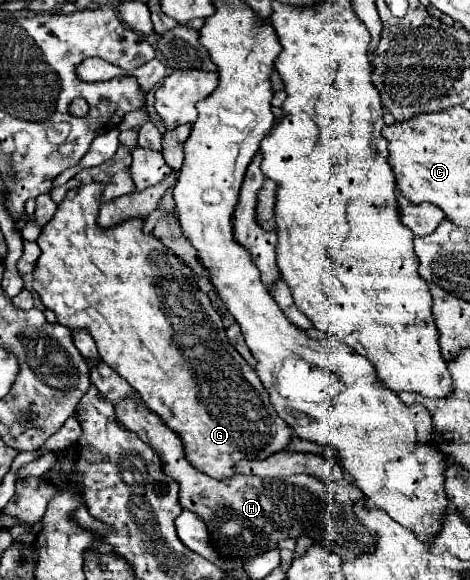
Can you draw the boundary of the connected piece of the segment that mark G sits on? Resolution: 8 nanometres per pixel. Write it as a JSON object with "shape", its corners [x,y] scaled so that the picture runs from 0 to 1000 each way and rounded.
{"shape":[[[206,312],[172,319],[164,326],[151,326],[151,333],[143,333],[143,340],[121,353],[121,367],[113,371],[113,378],[87,395],[87,405],[79,412],[79,422],[87,429],[87,440],[74,453],[70,464],[70,498],[79,502],[87,522],[109,533],[121,543],[121,557],[147,564],[147,567],[185,567],[211,602],[211,612],[219,616],[219,622],[249,640],[304,688],[304,695],[343,719],[343,726],[368,740],[372,747],[385,750],[389,764],[394,764],[394,778],[398,778],[398,791],[406,795],[406,802],[415,802],[423,812],[449,819],[449,822],[491,822],[496,816],[496,802],[513,791],[560,791],[572,788],[577,781],[602,778],[611,760],[619,757],[619,740],[611,736],[611,729],[585,712],[581,698],[572,695],[572,681],[568,671],[560,667],[560,660],[551,657],[543,636],[534,629],[526,629],[526,622],[496,602],[496,595],[483,588],[479,581],[479,564],[474,553],[466,547],[466,540],[453,533],[445,509],[432,505],[419,491],[419,478],[415,471],[406,471],[406,460],[389,450],[381,450],[381,443],[372,436],[364,436],[364,429],[355,429],[347,422],[347,416],[338,416],[330,409],[330,402],[309,402],[309,378],[304,374],[283,374],[270,378],[245,391],[228,391],[215,395],[206,388],[206,367],[215,357],[215,336],[219,336],[219,319],[211,319]]]}

